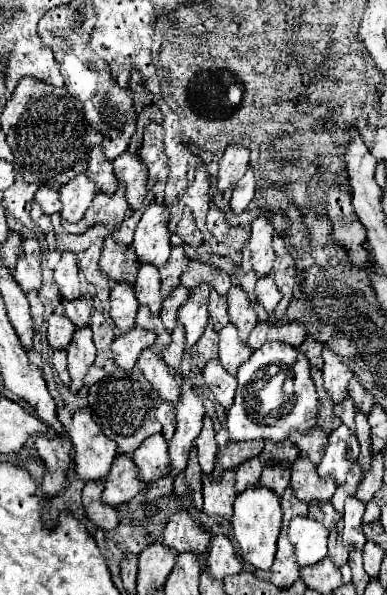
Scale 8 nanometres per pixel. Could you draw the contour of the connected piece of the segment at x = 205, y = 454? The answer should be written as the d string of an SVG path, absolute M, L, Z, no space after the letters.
M205 415L203 417L203 427L199 437L195 439L197 451L199 451L199 465L203 475L209 475L213 471L213 463L215 463L215 453L217 453L217 441L215 441L215 431L213 431L213 423L211 417Z

